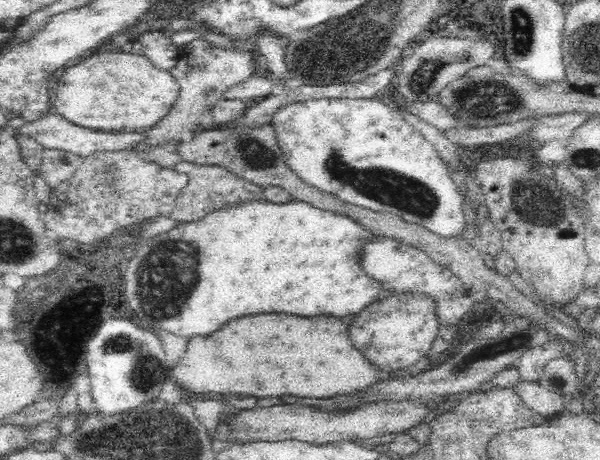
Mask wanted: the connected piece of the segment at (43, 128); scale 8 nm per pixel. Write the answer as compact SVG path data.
M48 113L43 118L36 120L32 123L26 123L17 129L17 134L24 138L31 138L33 142L38 144L44 149L56 149L64 150L66 152L72 152L82 158L92 154L96 151L113 151L122 149L136 148L138 144L146 142L148 140L148 131L132 131L132 132L108 132L97 131L91 128L84 128L78 126L68 120L65 120L58 114Z

